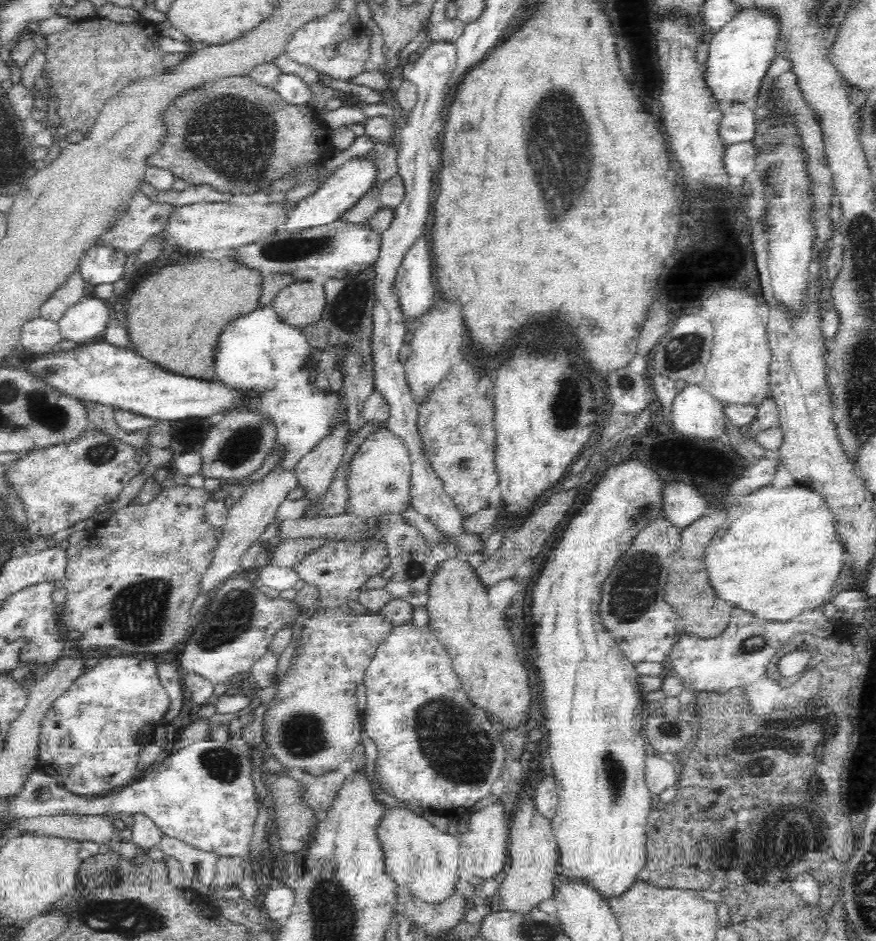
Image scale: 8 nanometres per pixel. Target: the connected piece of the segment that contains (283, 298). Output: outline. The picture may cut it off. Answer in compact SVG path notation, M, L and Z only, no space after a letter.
M321 281L290 284L272 300L274 312L284 324L293 326L300 332L320 322L327 307L325 286Z

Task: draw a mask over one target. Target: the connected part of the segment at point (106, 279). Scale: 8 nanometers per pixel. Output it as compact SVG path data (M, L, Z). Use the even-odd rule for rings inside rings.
M111 247L92 248L81 262L80 271L84 281L96 287L99 284L114 284L122 279L126 253Z

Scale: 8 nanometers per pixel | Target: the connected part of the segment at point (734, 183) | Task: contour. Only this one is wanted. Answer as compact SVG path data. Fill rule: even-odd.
M741 142L727 146L725 167L731 176L731 186L741 190L744 178L756 169L758 149L754 142Z

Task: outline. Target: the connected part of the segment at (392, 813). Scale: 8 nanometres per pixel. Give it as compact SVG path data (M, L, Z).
M380 803L380 807L382 813L376 822L375 836L384 853L386 875L394 884L408 888L411 896L431 902L444 900L458 881L458 836L453 837L436 829L429 820L402 806L390 808Z

